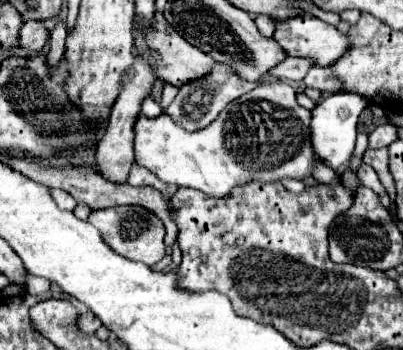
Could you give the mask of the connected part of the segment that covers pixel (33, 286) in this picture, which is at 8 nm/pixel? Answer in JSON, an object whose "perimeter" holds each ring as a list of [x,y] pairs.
{"perimeter":[[[28,275],[28,285],[26,285],[26,289],[28,289],[28,293],[32,293],[32,295],[46,293],[46,291],[50,289],[50,281],[46,281],[46,279],[42,279],[42,277],[32,277],[32,275]]]}

